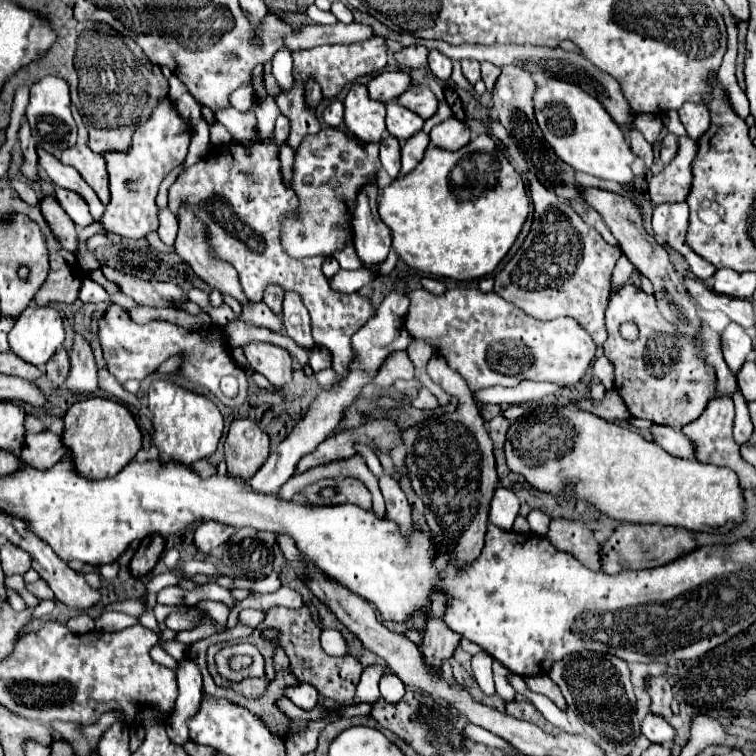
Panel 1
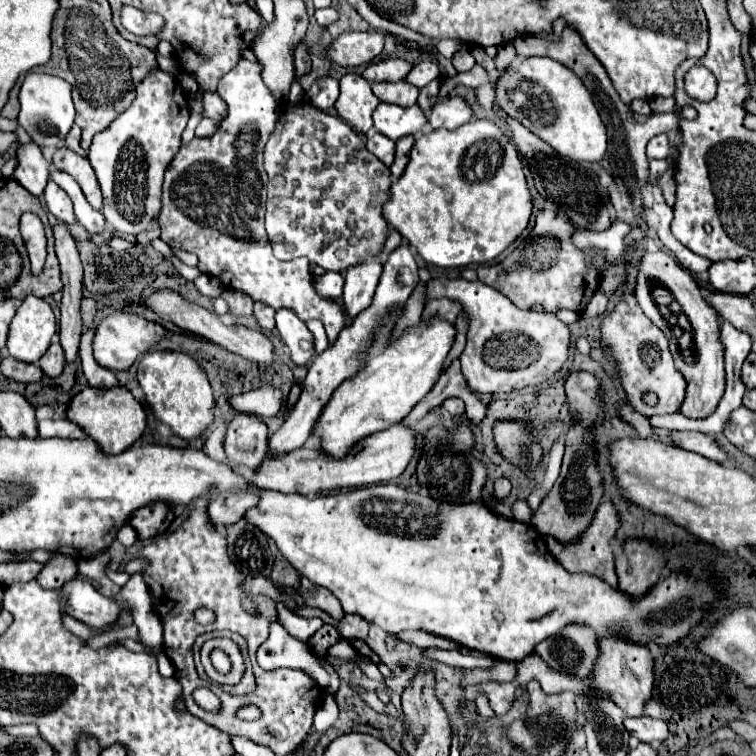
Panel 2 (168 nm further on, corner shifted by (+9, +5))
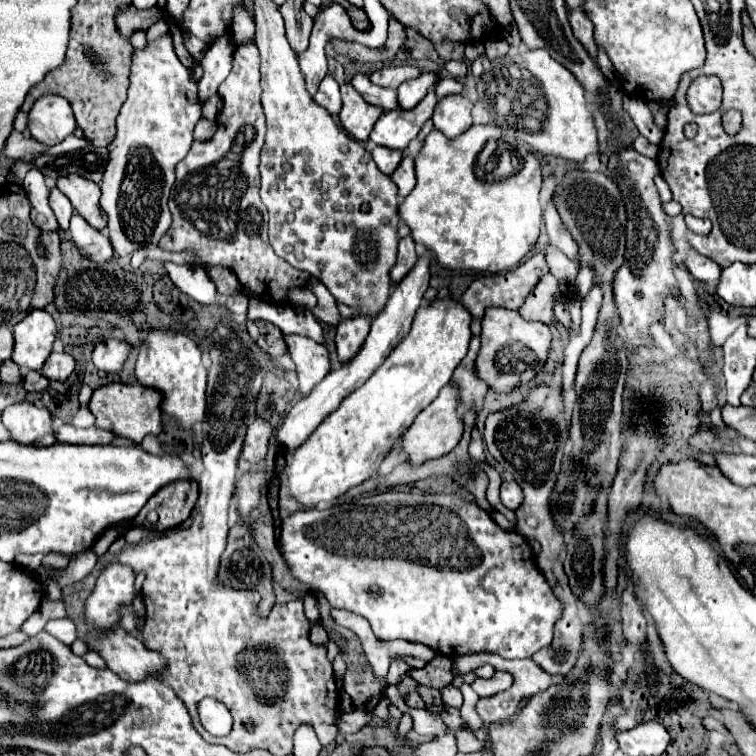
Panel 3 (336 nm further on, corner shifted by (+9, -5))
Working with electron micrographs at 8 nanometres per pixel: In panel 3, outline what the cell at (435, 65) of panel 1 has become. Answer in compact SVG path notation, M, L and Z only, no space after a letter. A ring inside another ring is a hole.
M423 72L421 76L401 84L397 88L397 94L399 94L399 102L401 102L401 108L403 110L411 110L413 106L417 106L425 94L429 92L429 88L437 82L437 72Z

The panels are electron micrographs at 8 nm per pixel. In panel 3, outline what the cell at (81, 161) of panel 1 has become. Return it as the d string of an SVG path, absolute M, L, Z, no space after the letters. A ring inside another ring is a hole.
M61 176L57 178L57 188L71 200L73 208L97 230L105 230L107 216L99 206L101 190L93 180L85 180L83 176Z

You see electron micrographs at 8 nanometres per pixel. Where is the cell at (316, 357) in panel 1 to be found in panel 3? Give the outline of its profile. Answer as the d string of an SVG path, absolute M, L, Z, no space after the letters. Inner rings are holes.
M259 298L249 300L247 310L249 320L267 320L281 328L281 332L295 332L307 338L313 338L319 344L325 344L323 328L317 318L299 306L279 306L271 302L263 302Z

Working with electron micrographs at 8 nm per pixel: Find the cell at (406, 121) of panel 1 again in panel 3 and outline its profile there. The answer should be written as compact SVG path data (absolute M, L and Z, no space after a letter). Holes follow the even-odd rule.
M431 86L429 94L411 110L383 112L379 116L379 120L375 122L375 128L371 132L371 140L377 146L385 146L385 148L393 148L393 150L405 150L407 144L419 134L421 126L433 114L433 108L437 104L433 88L435 86Z

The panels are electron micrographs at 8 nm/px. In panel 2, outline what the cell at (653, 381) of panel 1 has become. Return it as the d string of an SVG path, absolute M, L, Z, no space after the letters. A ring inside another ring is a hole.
M625 296L613 312L607 312L603 316L601 324L601 340L607 348L607 352L615 358L621 384L629 396L629 404L643 416L655 416L655 414L673 414L681 408L683 394L685 394L685 380L681 378L681 372L673 364L673 356L669 352L669 342L665 334L653 322L643 314L639 302L633 296ZM647 392L653 392L657 396L655 406L647 406L643 396Z

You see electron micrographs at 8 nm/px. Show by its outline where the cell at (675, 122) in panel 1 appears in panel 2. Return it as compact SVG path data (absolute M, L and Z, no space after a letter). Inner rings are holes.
M663 96L651 98L649 106L653 112L669 112L669 110L673 110L673 98L663 98Z

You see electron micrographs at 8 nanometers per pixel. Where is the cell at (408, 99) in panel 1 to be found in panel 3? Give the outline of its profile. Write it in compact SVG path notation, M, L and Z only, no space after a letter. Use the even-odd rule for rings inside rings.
M357 74L353 80L351 80L353 88L369 102L369 104L375 104L383 110L399 110L399 100L397 100L397 92L395 90L389 90L389 88L381 88L381 86L375 86L367 76L363 74Z

